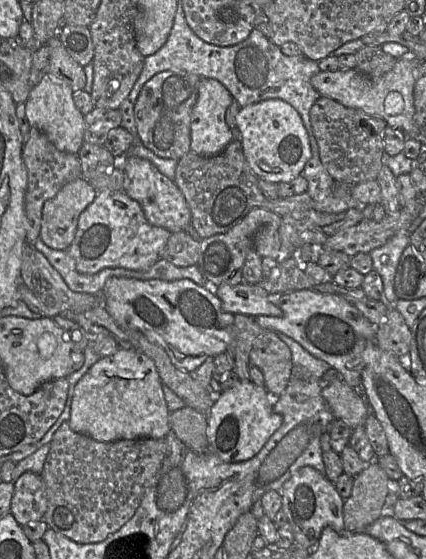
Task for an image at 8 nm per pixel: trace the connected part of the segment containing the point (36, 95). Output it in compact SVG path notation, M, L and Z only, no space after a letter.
M48 72L31 89L25 109L31 127L43 132L58 150L77 154L84 143L84 115L73 101L73 92L63 80Z

